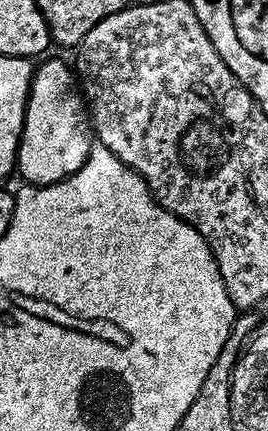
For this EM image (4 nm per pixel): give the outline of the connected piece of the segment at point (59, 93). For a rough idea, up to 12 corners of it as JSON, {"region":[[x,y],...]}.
{"region":[[35,69],[17,177],[47,186],[88,160],[92,123],[75,71]]}

